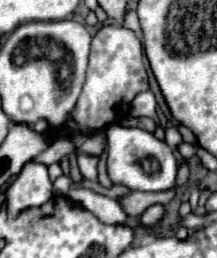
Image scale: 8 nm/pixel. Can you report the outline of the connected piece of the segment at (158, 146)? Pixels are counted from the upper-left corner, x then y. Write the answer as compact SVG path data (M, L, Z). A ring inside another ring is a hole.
M112 123L104 131L108 139L108 177L112 183L126 185L134 191L164 191L174 187L178 161L168 143L156 139L150 131L138 127L124 127L120 123Z

